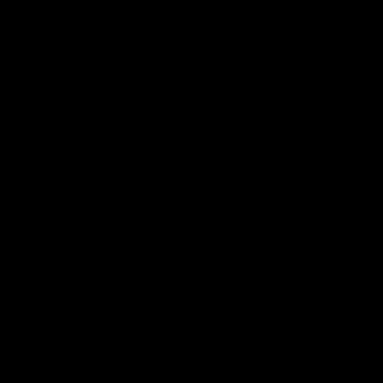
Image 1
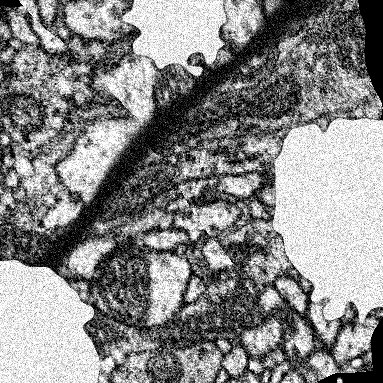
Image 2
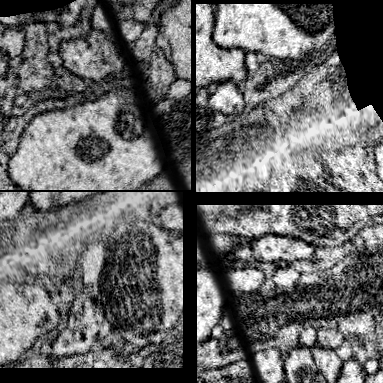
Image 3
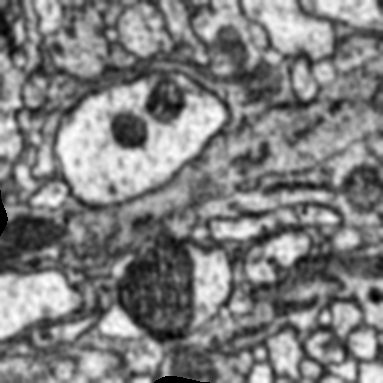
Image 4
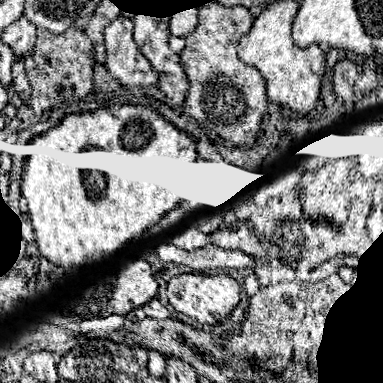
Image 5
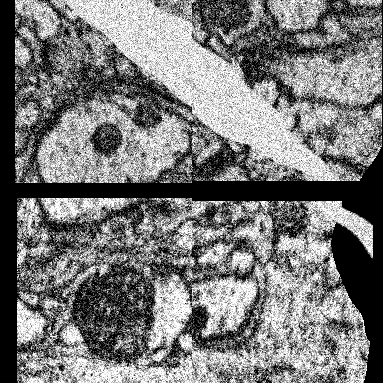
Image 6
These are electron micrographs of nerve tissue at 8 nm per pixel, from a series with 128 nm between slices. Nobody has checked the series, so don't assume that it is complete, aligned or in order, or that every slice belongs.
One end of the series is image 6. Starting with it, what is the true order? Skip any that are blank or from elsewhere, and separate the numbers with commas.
6, 5, 4, 3, 2

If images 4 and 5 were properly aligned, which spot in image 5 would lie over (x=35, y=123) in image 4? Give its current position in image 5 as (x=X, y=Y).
(x=2, y=129)

